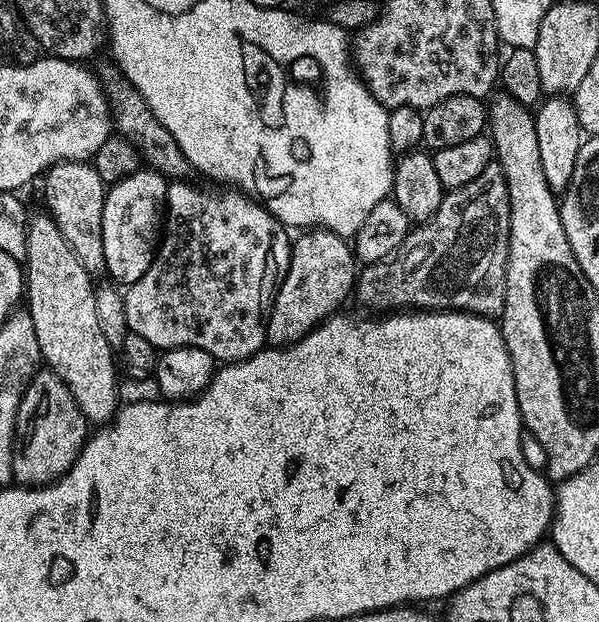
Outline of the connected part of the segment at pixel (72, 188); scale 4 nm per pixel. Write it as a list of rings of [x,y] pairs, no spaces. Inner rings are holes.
[[[85,161],[56,163],[44,172],[45,203],[48,214],[55,220],[61,236],[69,242],[86,271],[104,272],[105,253],[103,251],[103,205],[107,184],[100,179],[93,165]]]

